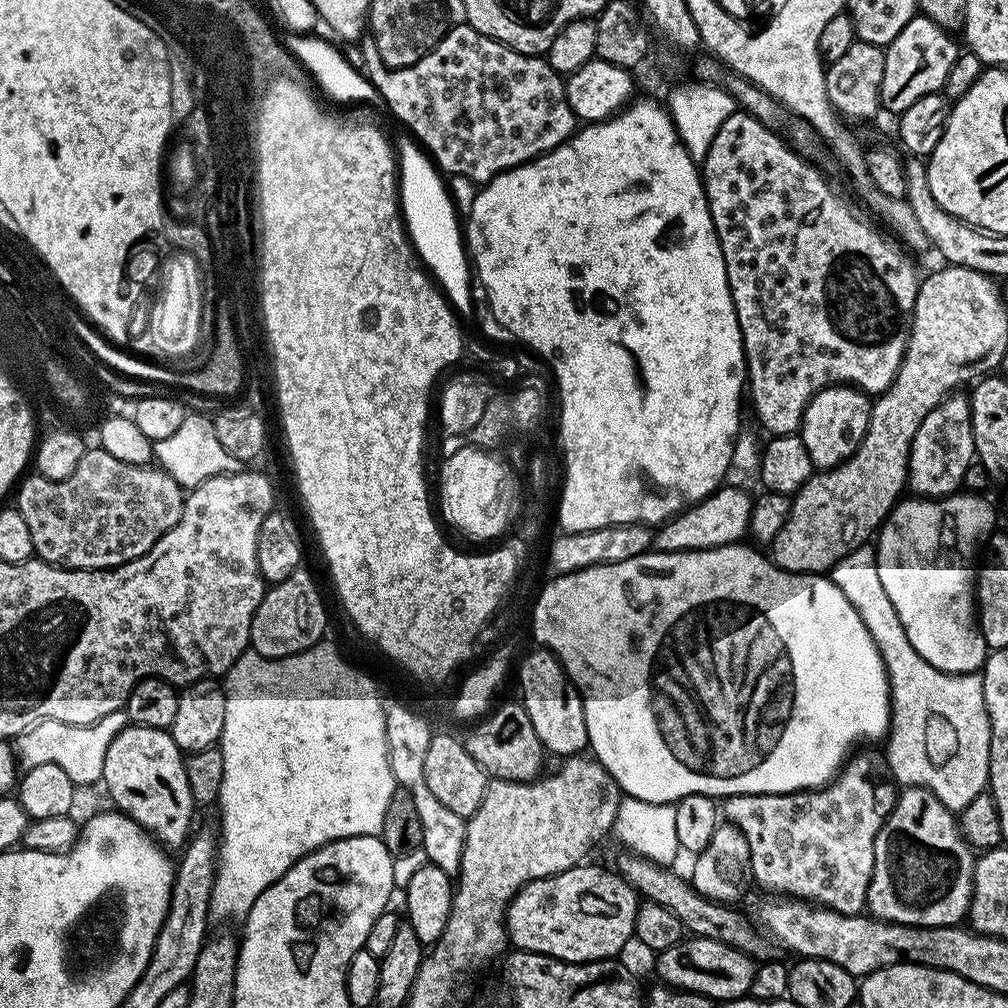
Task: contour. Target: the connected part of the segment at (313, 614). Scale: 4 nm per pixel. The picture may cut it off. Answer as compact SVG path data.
M301 570L265 591L250 626L250 648L271 660L281 660L321 643L325 639L324 627L327 624L328 612L324 609L324 600L311 574Z

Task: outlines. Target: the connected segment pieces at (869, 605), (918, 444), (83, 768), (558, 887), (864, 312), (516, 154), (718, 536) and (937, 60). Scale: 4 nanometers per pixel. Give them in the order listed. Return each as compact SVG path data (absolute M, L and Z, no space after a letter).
M871 543L861 544L835 564L830 569L830 579L846 594L850 606L858 610L888 668L892 722L886 737L886 768L891 779L900 786L930 790L942 806L958 814L988 788L992 727L984 701L983 675L971 672L951 676L930 666L910 646L910 638L906 638L906 630L898 622L898 610L882 590L876 549Z
M957 390L945 396L943 402L926 418L912 439L908 459L907 487L913 488L920 498L943 498L955 496L961 491L960 483L968 467L976 460L974 430L972 429L972 401L963 391Z
M124 711L106 714L106 718L98 718L93 724L67 724L43 720L32 728L28 728L21 736L15 737L14 751L21 769L27 770L34 766L53 764L72 779L77 786L92 784L101 779L106 766L106 750L110 750L110 742L116 735L129 725L128 716Z
M585 862L550 878L531 880L508 903L509 941L517 949L541 952L570 964L619 957L628 939L633 939L636 911L642 900L619 872L608 868L595 868L592 862Z
M737 110L733 116L726 118L726 122L722 122L722 130L718 130L717 137L710 144L710 150L702 161L704 193L708 199L708 209L712 215L716 237L722 246L722 258L726 262L726 278L738 318L740 336L744 340L746 388L750 396L752 392L752 408L756 411L756 418L761 426L768 431L769 437L799 433L800 419L804 417L806 406L823 388L833 384L846 384L860 389L861 392L879 394L892 385L902 358L906 354L912 325L912 307L920 285L915 266L906 257L900 256L898 249L891 248L887 238L878 229L871 228L864 220L859 220L836 197L835 190L824 181L823 174L804 160L807 159L795 151L779 131L758 122L758 118L754 118L749 112Z
M460 22L457 28L449 27L435 48L409 68L387 68L380 60L376 43L368 38L363 44L363 67L380 93L381 101L385 105L388 103L389 110L413 132L411 135L445 173L470 178L477 186L487 184L507 168L517 168L533 160L541 152L554 150L572 137L578 127L574 110L570 110L566 98L565 81L543 55L527 56L515 52L502 42L483 36L467 22Z
M728 487L717 488L703 500L665 520L655 529L652 548L658 552L701 552L703 548L721 548L743 541L749 535L753 497L747 496L740 488Z
M917 14L909 24L902 26L902 34L884 48L880 106L885 113L905 112L918 98L943 89L946 74L950 74L950 66L958 55L958 47L952 40L955 39L949 33L923 14Z

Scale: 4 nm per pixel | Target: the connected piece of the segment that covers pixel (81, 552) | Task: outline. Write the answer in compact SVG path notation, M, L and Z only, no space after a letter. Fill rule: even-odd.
M93 446L82 454L82 462L78 462L70 478L51 480L39 474L25 475L15 489L14 507L26 518L30 542L38 546L35 555L57 568L117 568L146 554L166 530L176 525L186 495L185 489L168 471L160 466L152 467L122 462L122 458L114 458L114 454L104 448Z

